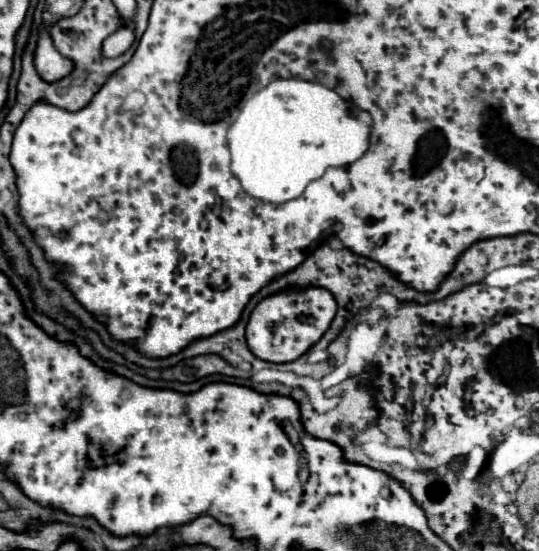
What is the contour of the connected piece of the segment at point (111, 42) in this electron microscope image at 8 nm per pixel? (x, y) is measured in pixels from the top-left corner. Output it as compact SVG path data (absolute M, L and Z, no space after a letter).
M126 26L126 28L116 30L114 36L108 36L108 38L104 40L104 48L102 48L104 56L108 56L108 58L116 58L116 56L124 54L124 52L132 46L134 38L136 38L136 36L134 36L132 26L130 26L130 28Z

